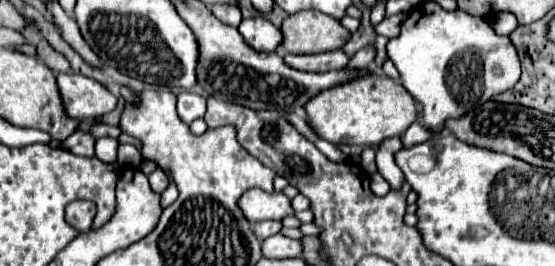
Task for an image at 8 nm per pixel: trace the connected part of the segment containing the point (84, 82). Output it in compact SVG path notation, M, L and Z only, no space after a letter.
M57 74L65 114L73 120L93 120L117 106L117 98L97 80L83 74Z

